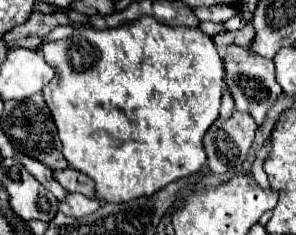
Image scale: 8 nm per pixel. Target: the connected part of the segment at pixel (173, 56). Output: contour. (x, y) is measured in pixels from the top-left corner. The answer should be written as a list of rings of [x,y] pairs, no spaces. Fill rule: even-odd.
[[[141,16],[133,22],[125,22],[121,26],[107,28],[107,30],[95,30],[89,24],[79,24],[79,26],[75,26],[75,30],[69,38],[63,38],[63,40],[57,40],[57,42],[45,42],[41,52],[43,52],[45,60],[57,70],[55,78],[43,88],[43,94],[45,94],[45,102],[51,110],[51,114],[55,118],[59,138],[63,142],[63,156],[67,158],[71,168],[75,168],[75,170],[79,170],[79,172],[83,172],[83,174],[87,174],[89,178],[95,180],[95,190],[97,190],[99,198],[103,198],[107,202],[127,202],[127,200],[135,200],[139,196],[151,196],[159,188],[201,170],[201,166],[205,164],[203,136],[205,136],[207,128],[219,116],[221,96],[223,96],[223,90],[225,90],[221,56],[217,54],[215,44],[211,42],[211,38],[205,32],[201,32],[199,28],[187,28],[187,26],[175,26],[173,28],[173,26],[157,22],[151,16]]]

